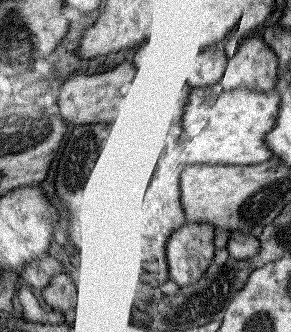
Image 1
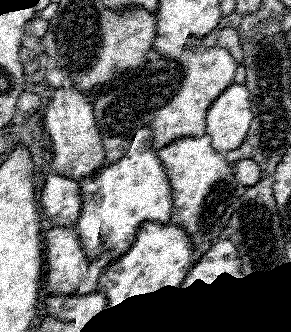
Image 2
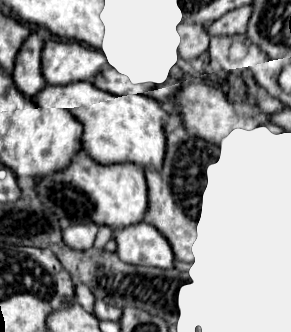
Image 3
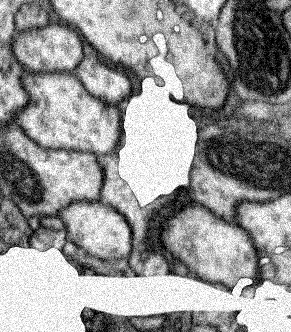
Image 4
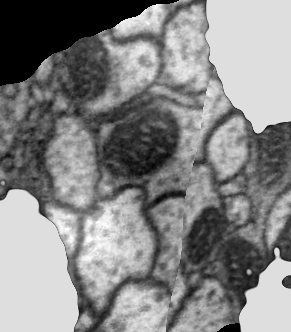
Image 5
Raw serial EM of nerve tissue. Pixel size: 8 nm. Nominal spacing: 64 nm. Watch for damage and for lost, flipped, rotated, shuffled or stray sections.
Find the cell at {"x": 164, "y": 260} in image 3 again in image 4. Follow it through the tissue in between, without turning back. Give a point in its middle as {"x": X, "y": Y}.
{"x": 97, "y": 229}

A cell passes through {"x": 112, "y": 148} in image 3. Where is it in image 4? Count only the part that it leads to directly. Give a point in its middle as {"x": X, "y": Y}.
{"x": 61, "y": 115}

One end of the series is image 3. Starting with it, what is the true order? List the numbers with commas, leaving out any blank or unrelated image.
3, 5, 2, 1, 4

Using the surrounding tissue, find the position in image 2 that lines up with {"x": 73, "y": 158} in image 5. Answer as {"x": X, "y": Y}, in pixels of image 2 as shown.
{"x": 72, "y": 123}

